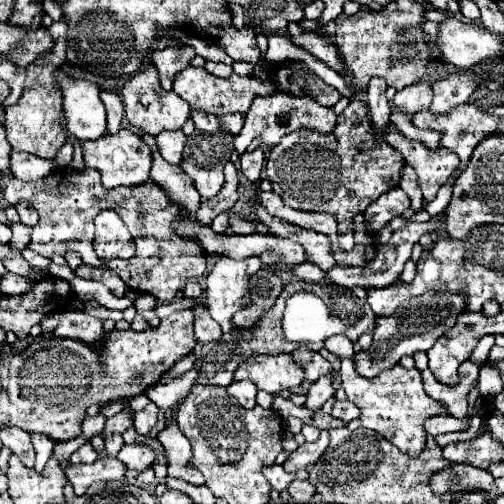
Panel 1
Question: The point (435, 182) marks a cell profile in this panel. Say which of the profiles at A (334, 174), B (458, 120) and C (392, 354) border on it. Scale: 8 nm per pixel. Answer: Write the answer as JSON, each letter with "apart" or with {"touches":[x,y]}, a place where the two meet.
{"A":{"touches":[394,148]},"B":{"touches":[456,156]},"C":"apart"}

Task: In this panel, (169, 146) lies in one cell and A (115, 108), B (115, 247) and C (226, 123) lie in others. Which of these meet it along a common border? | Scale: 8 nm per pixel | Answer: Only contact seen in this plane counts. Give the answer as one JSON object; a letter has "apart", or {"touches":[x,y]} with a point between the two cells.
{"A":"apart","B":"apart","C":"apart"}

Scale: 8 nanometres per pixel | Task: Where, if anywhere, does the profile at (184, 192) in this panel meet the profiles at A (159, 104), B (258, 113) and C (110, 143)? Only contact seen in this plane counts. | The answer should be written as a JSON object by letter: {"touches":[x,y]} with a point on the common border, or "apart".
{"A":{"touches":[147,133]},"B":"apart","C":{"touches":[151,153]}}

